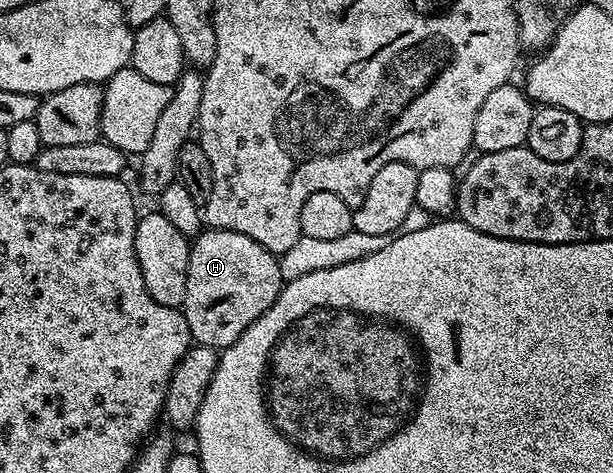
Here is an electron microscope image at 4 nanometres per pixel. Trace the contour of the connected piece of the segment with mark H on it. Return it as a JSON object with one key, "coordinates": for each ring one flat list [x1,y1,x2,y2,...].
{"coordinates":[[205,229,192,240,187,263,187,295,183,312,187,319,189,336,196,344,206,345,218,351,231,347,259,315,263,315,275,303,281,293,281,262,271,251,253,239,226,229]]}

